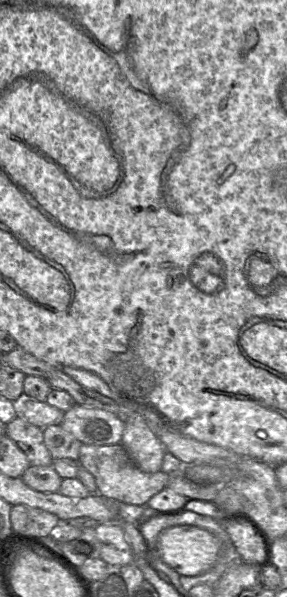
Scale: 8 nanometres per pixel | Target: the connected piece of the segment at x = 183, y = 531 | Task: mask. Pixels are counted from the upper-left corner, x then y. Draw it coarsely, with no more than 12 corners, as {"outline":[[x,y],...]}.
{"outline":[[181,525],[157,541],[162,561],[199,576],[217,561],[220,541]]}

